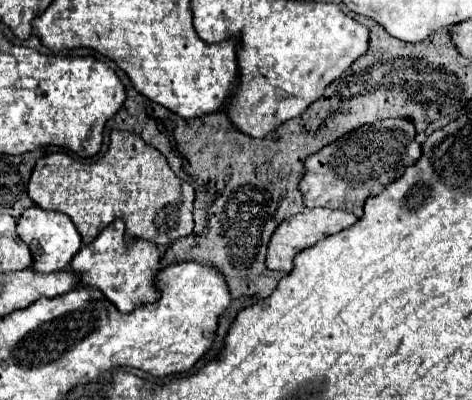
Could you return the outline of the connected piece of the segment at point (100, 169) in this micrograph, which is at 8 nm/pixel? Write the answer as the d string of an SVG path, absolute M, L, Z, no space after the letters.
M112 131L110 149L98 161L78 161L70 157L68 153L52 153L52 155L40 157L34 165L34 171L28 183L28 195L38 207L68 215L74 221L78 233L82 235L84 245L92 243L92 239L96 239L100 231L116 219L122 219L126 223L128 243L132 239L144 239L144 241L156 243L160 249L166 249L176 239L190 235L194 229L192 185L178 179L174 171L168 167L166 159L154 147L140 141L138 135L132 135L128 131Z

